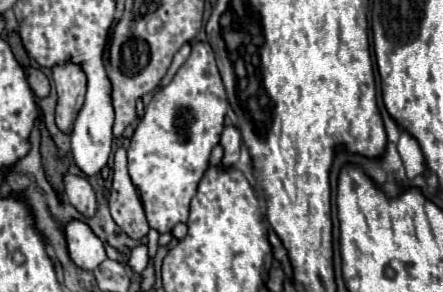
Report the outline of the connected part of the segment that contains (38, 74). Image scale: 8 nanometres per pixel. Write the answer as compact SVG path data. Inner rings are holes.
M37 68L29 70L29 84L31 84L31 88L35 90L35 94L39 98L47 98L49 92L51 92L51 84L49 84L47 76L41 70L37 70Z

